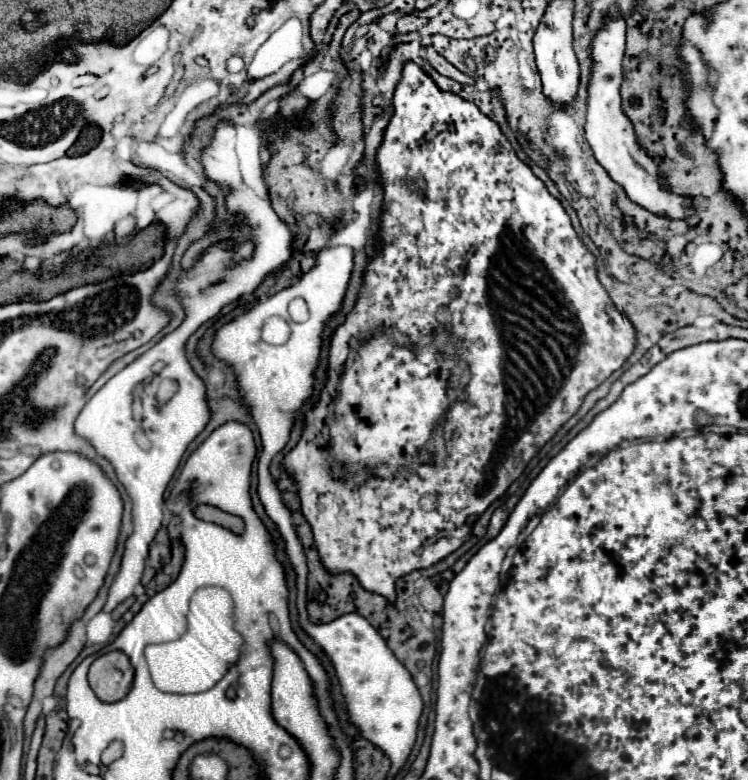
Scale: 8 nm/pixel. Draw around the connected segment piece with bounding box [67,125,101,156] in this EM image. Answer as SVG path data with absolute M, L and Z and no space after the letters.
M88 125L80 133L77 141L67 151L68 156L78 156L87 153L94 148L101 137L98 127Z

